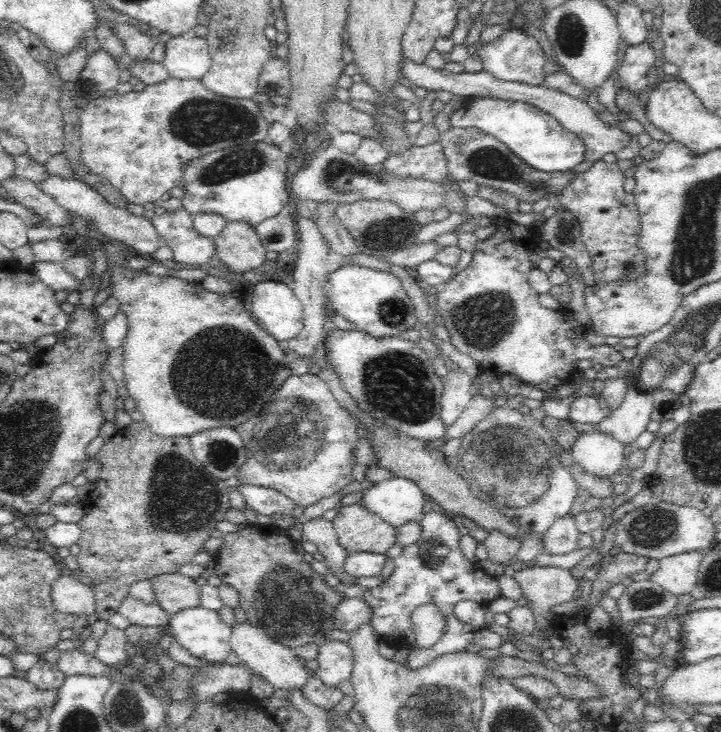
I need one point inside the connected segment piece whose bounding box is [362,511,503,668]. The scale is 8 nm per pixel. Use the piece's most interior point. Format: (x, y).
(434, 572)

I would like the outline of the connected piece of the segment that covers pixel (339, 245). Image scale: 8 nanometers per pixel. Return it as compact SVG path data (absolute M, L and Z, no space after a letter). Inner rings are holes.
M330 200L319 203L315 223L321 235L327 238L333 252L340 256L352 256L358 254L359 250L354 238L337 217L336 211L341 204Z

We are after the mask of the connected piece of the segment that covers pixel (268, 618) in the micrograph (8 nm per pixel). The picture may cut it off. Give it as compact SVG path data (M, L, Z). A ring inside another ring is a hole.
M258 524L224 537L216 556L216 574L239 592L246 621L264 630L274 642L291 649L310 643L322 646L328 632L338 630L334 611L346 597L324 581L297 552L286 532L273 524Z

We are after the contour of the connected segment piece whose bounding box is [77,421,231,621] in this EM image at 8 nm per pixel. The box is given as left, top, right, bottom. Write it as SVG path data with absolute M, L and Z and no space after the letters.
M132 421L126 428L120 429L117 435L102 446L102 449L93 458L101 466L100 478L93 483L92 492L82 501L85 506L85 515L78 522L81 528L79 541L81 551L77 555L79 574L86 576L92 582L95 594L97 621L108 621L113 614L119 612L120 603L127 597L129 588L135 583L143 580L151 580L159 574L178 573L181 566L192 563L192 559L198 552L203 550L204 543L211 538L212 532L216 530L216 524L225 520L227 510L230 506L230 489L225 482L207 475L205 468L196 460L193 455L190 437L161 437L152 433L142 422Z

